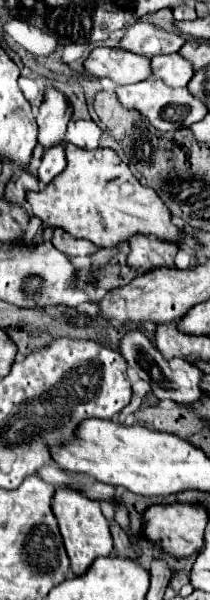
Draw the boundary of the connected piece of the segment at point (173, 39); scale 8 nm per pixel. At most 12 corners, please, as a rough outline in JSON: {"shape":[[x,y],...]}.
{"shape":[[148,21],[128,27],[120,47],[144,57],[178,53],[186,43]]}

